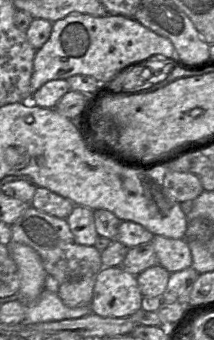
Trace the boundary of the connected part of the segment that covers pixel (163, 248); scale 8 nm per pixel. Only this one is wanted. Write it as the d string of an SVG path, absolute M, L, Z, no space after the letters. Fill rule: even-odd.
M154 235L152 244L158 264L168 272L174 273L191 267L191 251L185 239L173 239Z

